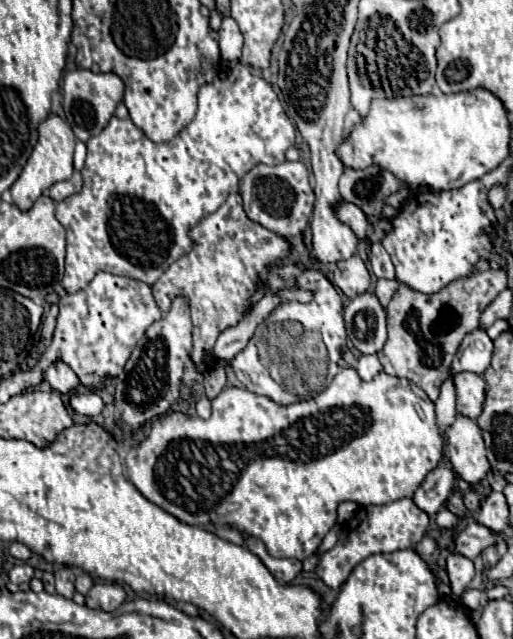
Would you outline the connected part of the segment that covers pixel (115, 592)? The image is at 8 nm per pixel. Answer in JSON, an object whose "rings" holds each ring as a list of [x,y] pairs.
{"rings":[[[95,583],[87,593],[87,607],[115,611],[125,599],[127,593],[119,583]]]}

